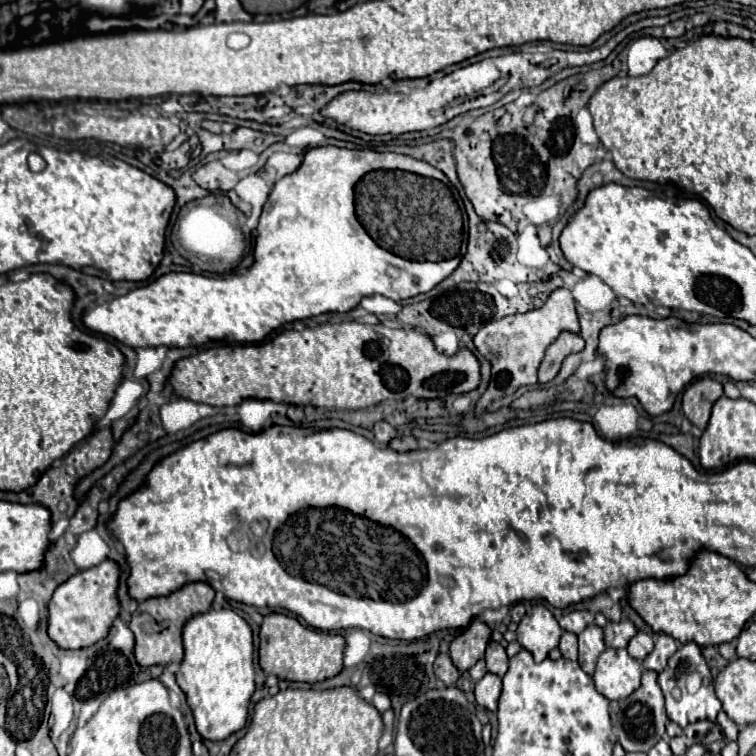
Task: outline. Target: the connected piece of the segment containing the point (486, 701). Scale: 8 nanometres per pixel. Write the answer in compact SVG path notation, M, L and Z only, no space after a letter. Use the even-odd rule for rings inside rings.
M486 673L474 689L476 701L478 705L486 707L488 711L496 711L498 707L498 699L500 699L500 691L502 691L502 679L494 673Z

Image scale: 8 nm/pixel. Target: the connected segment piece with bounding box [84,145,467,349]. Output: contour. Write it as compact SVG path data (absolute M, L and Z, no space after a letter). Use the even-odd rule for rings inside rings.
M314 147L304 155L304 161L298 171L276 181L272 195L268 197L260 223L256 229L254 243L254 263L246 273L230 272L225 275L196 275L196 273L166 273L156 281L138 287L122 297L112 299L110 303L96 305L84 313L84 325L96 333L108 335L130 347L186 347L186 345L204 345L210 341L226 343L260 343L272 331L284 323L296 319L306 319L322 313L344 313L354 309L368 295L384 295L394 301L416 297L428 293L440 281L444 281L460 264L467 252L467 241L462 241L460 253L450 261L440 263L418 263L400 259L386 249L380 249L368 233L364 233L355 213L356 181L368 173L380 169L410 171L424 177L432 177L448 183L446 175L434 165L394 152L378 152L373 149L346 149L342 147ZM396 265L400 277L392 279L386 269Z

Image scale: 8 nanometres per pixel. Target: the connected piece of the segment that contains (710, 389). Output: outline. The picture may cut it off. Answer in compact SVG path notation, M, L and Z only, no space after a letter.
M702 377L696 379L682 397L682 411L684 415L700 429L704 429L708 425L710 419L710 411L712 405L724 395L722 391L722 383L710 379L710 377Z

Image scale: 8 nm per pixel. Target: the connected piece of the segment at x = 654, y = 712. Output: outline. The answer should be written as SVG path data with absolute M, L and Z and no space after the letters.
M644 671L642 675L642 685L626 699L620 701L620 711L618 711L618 725L616 725L616 735L624 751L650 751L666 733L666 711L664 711L664 695L658 685L658 673L656 671Z

